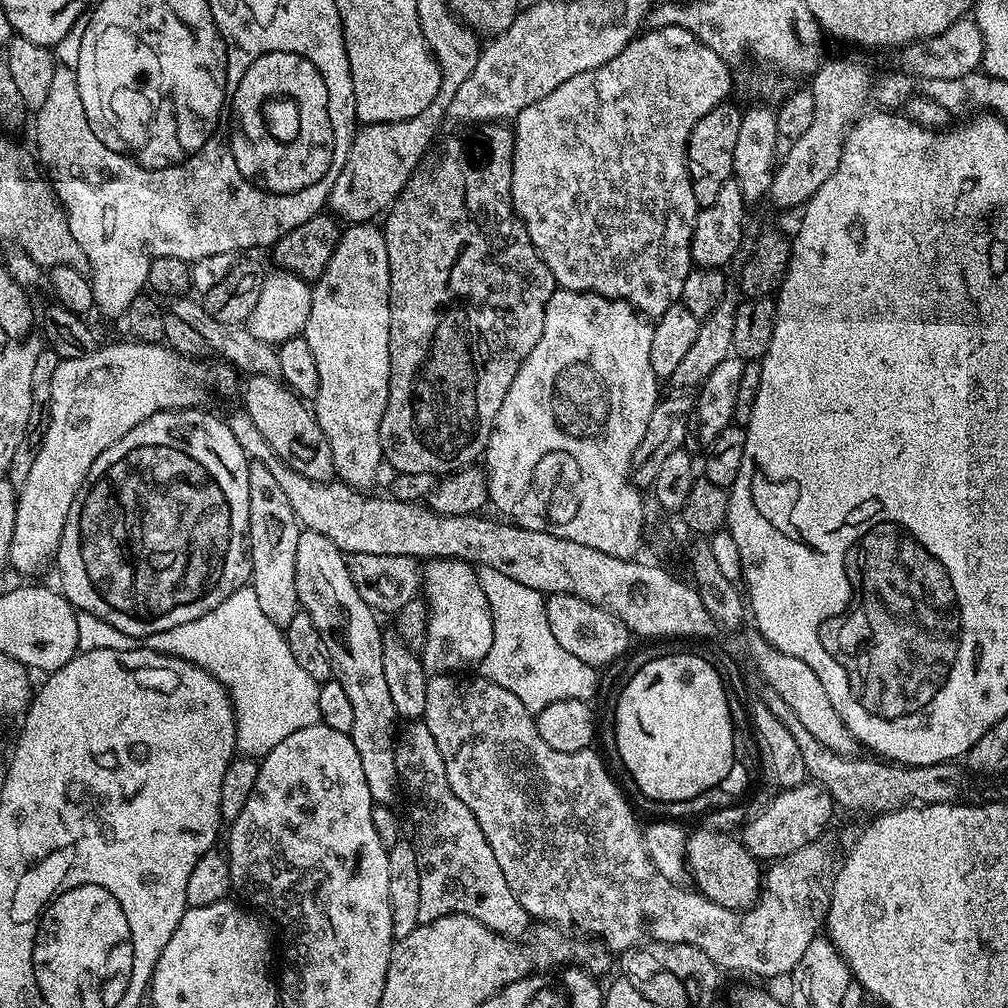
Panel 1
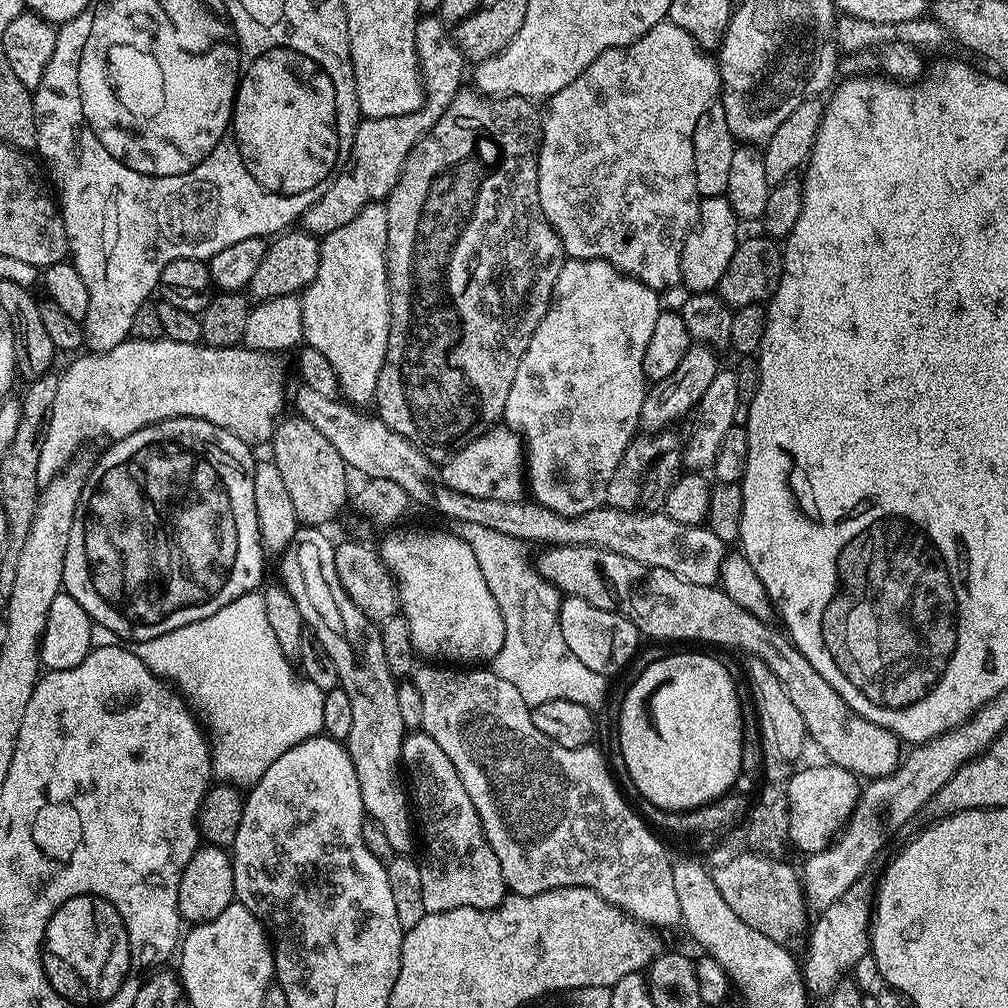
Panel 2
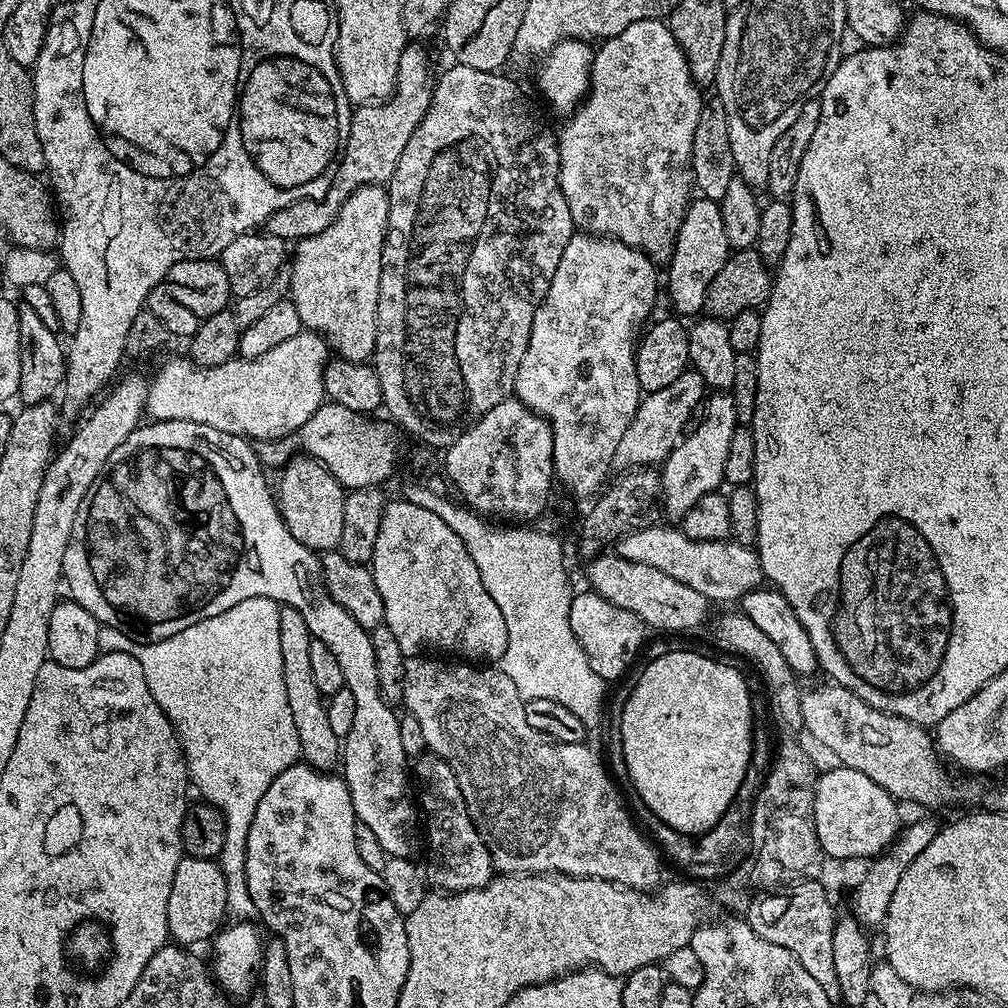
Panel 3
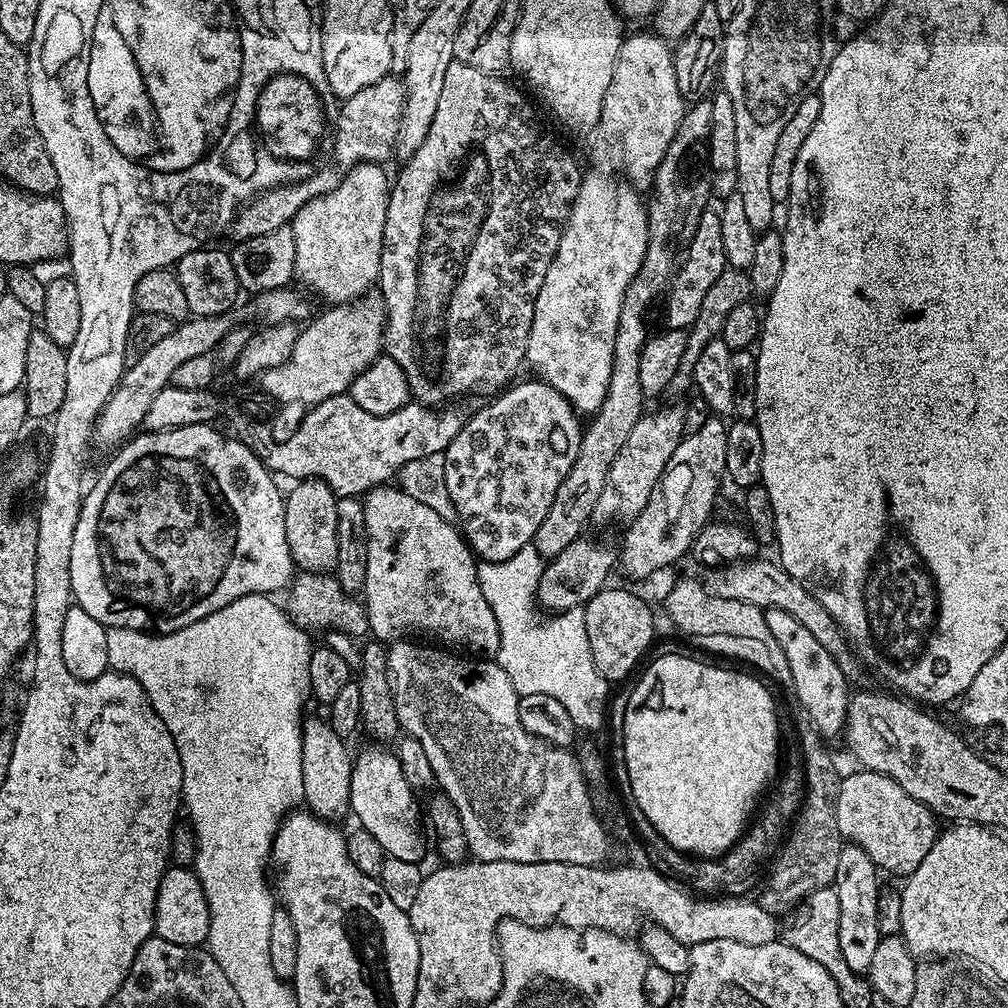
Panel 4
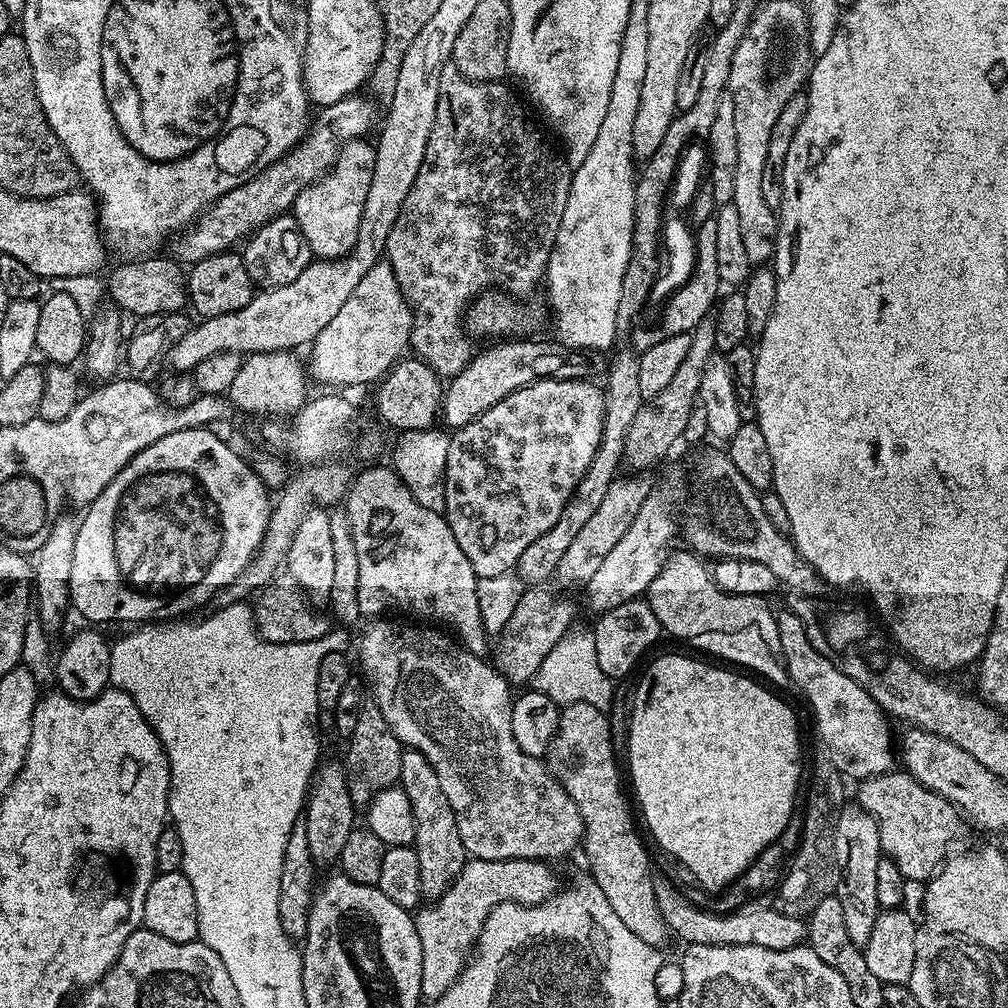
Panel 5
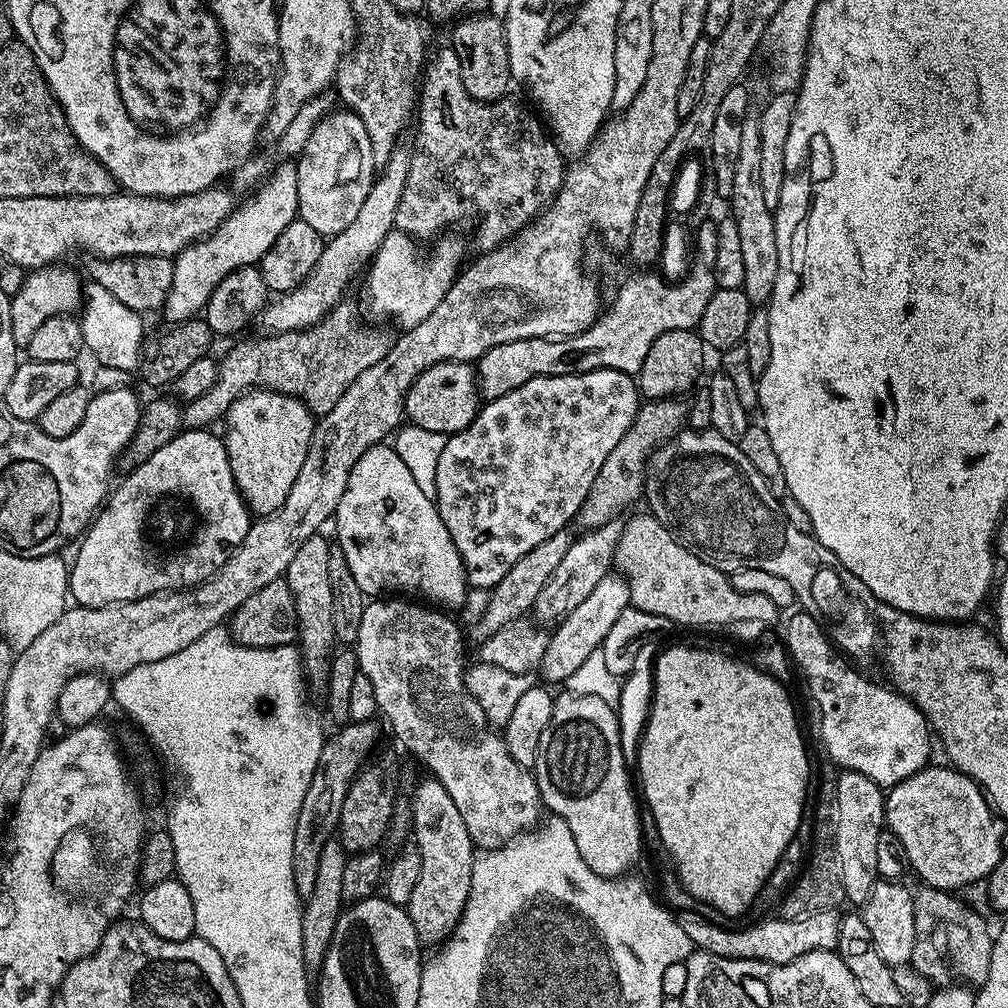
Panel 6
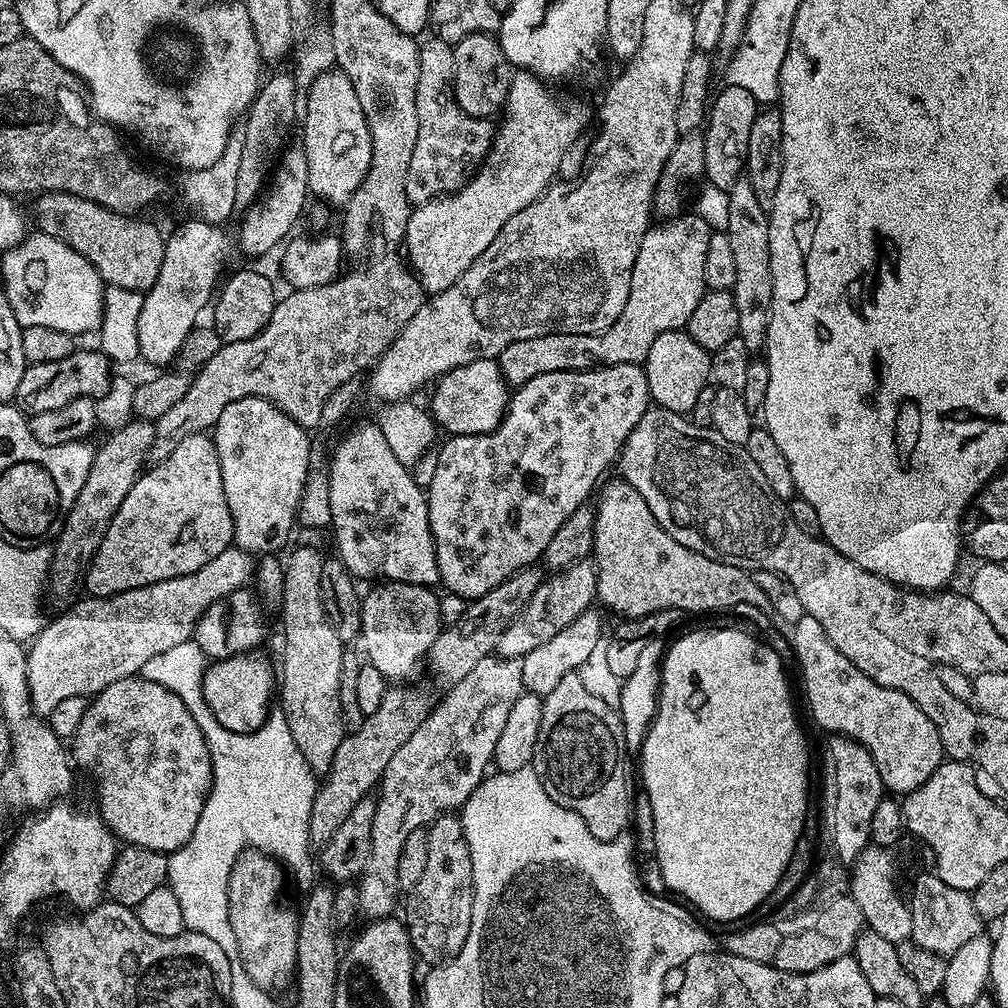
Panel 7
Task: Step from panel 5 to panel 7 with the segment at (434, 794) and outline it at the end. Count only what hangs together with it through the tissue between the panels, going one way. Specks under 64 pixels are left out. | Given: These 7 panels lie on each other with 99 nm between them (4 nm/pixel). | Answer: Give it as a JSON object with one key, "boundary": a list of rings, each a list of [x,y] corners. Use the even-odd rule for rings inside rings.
{"boundary":[[[441,814],[427,825],[426,828],[428,834],[428,845],[430,850],[426,857],[426,870],[422,873],[422,879],[418,881],[418,886],[414,886],[407,893],[406,899],[402,904],[402,919],[404,922],[404,929],[408,931],[408,937],[412,943],[412,951],[421,961],[425,960],[425,965],[432,966],[437,962],[447,962],[460,953],[461,946],[466,942],[466,934],[470,934],[470,914],[472,913],[472,907],[474,906],[474,890],[472,889],[472,863],[470,862],[470,846],[466,842],[464,837],[464,828],[460,824],[459,815],[456,814]]]}

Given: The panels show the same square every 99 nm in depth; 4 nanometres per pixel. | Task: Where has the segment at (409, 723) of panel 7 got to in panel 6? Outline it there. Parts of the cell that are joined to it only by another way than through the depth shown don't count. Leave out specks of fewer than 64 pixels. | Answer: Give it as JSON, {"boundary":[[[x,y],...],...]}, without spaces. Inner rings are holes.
{"boundary":[[[375,719],[349,722],[337,727],[336,733],[333,736],[331,733],[324,741],[320,761],[314,770],[314,778],[310,778],[306,798],[302,802],[302,810],[294,826],[294,886],[302,898],[313,893],[314,882],[317,881],[318,860],[323,847],[337,833],[342,802],[346,802],[346,794],[354,778],[377,751],[380,728],[376,723]]]}

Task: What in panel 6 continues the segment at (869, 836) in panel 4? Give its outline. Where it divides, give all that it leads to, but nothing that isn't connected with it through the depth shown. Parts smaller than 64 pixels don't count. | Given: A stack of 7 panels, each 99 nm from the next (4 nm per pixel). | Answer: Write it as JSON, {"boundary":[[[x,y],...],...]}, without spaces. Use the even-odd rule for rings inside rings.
{"boundary":[[[929,766],[916,772],[910,778],[887,789],[884,798],[884,823],[905,847],[907,867],[921,876],[929,888],[940,888],[944,892],[960,890],[967,884],[987,881],[988,875],[1006,855],[1004,848],[1005,821],[998,818],[987,795],[975,780],[965,772],[957,772],[951,766],[935,768]]]}

